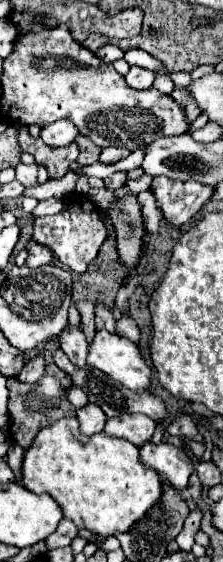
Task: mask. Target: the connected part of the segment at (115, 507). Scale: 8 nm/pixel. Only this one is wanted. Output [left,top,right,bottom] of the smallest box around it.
[24,418,162,536]

